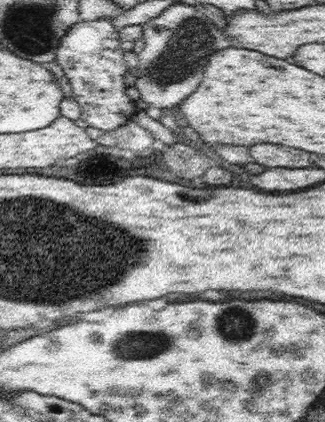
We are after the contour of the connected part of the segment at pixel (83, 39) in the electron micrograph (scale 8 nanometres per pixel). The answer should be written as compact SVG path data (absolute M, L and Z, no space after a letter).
M99 18L90 22L79 21L66 31L56 51L57 61L63 68L64 76L71 84L72 97L80 105L80 118L87 121L91 127L110 132L125 125L140 110L135 106L135 101L127 95L127 85L123 80L128 70L127 64L123 60L125 55L109 55L109 57L103 55L105 49L120 49L121 42L119 41L118 30L113 26L111 18Z

